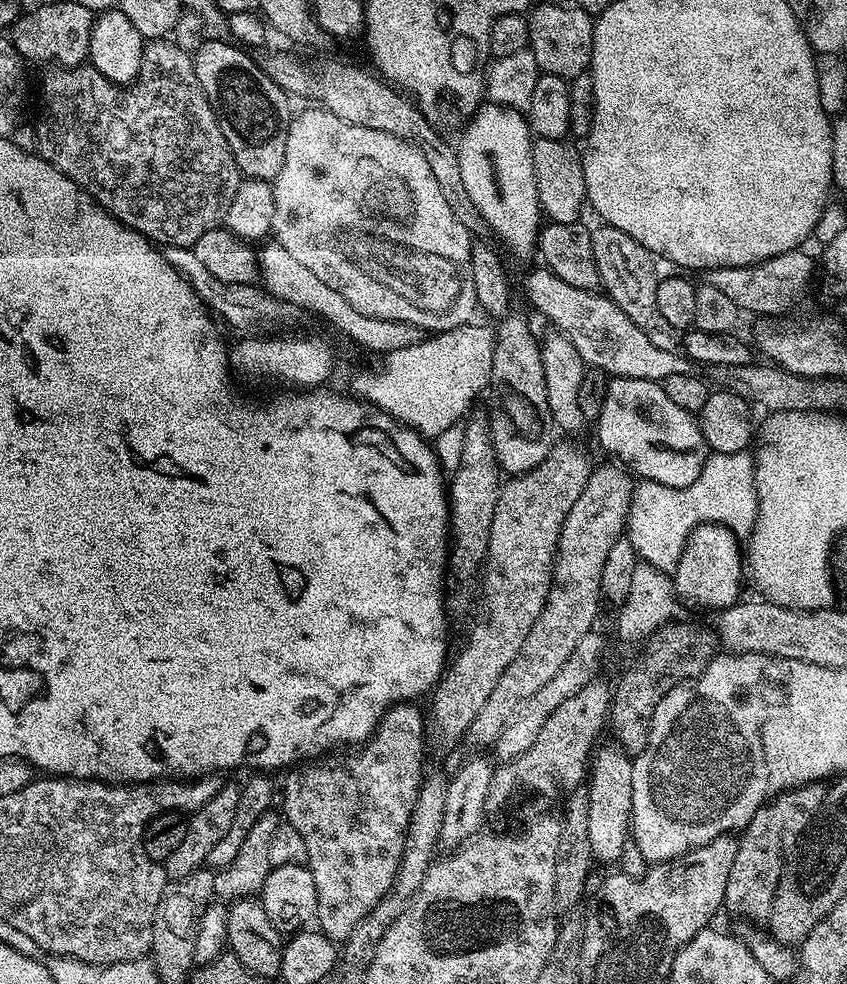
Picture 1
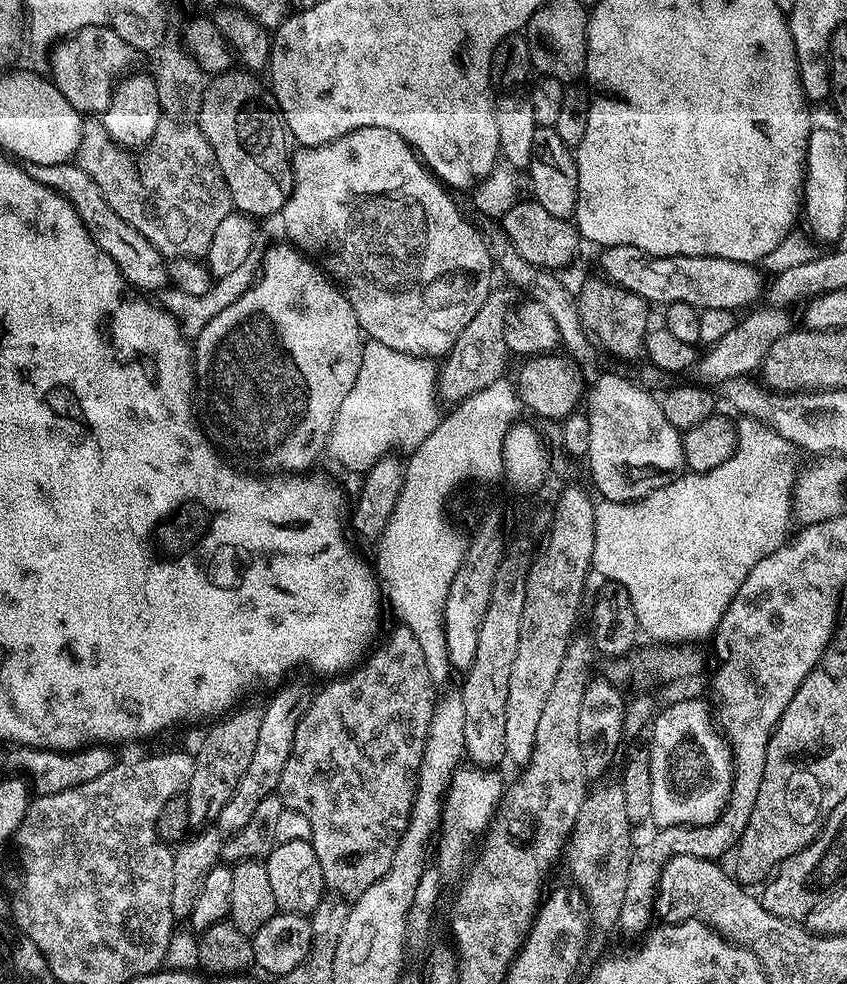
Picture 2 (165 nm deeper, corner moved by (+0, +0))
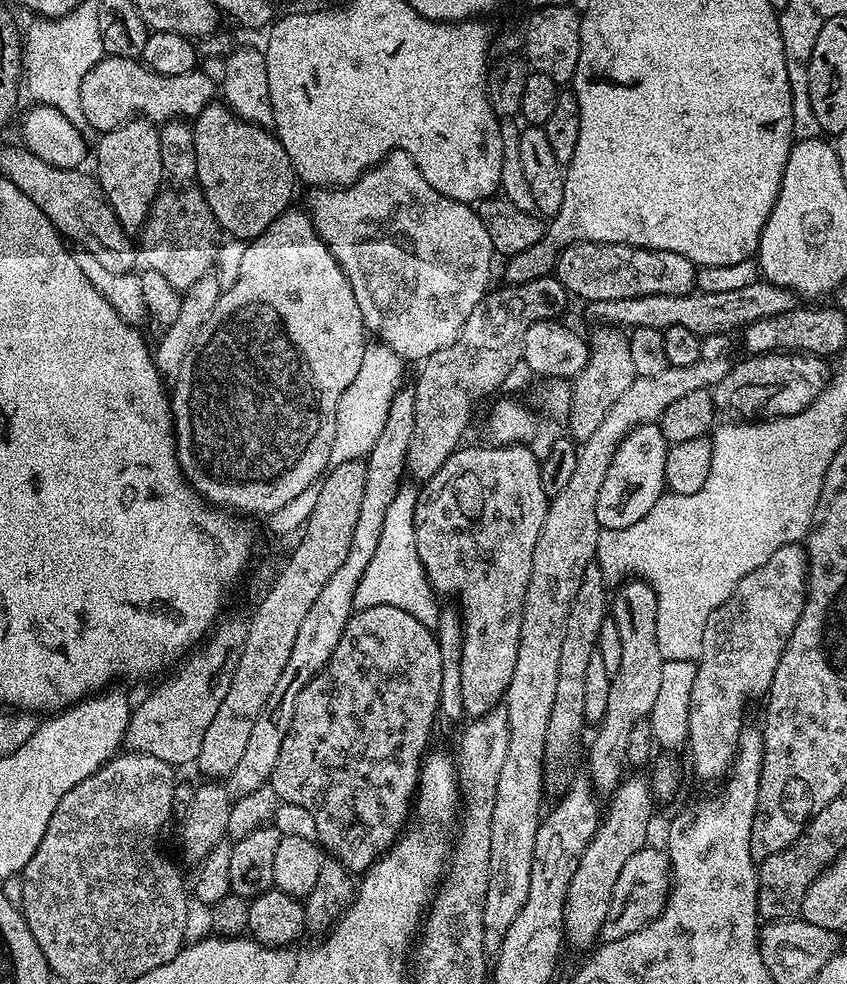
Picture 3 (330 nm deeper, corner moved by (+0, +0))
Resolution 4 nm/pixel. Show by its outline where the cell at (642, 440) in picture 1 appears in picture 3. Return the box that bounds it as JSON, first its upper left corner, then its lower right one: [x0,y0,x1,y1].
[598,423,670,530]

